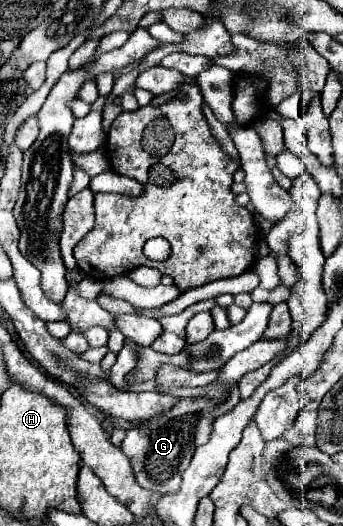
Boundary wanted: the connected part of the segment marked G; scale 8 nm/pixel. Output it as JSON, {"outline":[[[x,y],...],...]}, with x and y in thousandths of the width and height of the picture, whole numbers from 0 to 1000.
{"outline":[[[531,759],[496,781],[484,781],[478,789],[449,793],[426,804],[408,804],[402,812],[391,812],[367,823],[367,835],[356,838],[356,857],[379,873],[397,914],[402,914],[408,926],[455,933],[466,941],[496,941],[501,933],[525,933],[531,899],[542,895],[542,888],[548,888],[548,880],[554,880],[554,873],[571,857],[571,846],[595,846],[606,838],[606,827],[618,823],[618,804],[624,804],[618,778],[624,774],[630,774],[630,766],[612,762],[612,759]]]}

